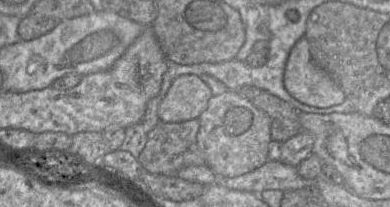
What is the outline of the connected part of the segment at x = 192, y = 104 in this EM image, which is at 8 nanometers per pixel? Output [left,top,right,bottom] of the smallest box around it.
[158,74,213,122]

